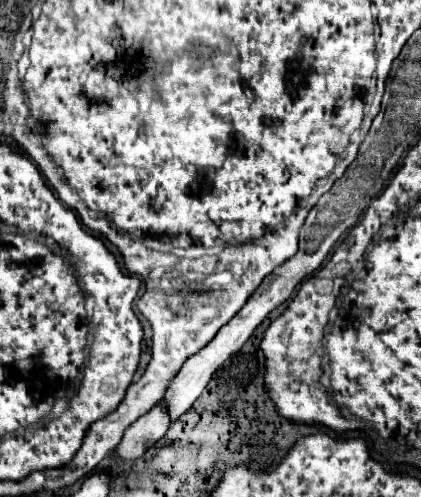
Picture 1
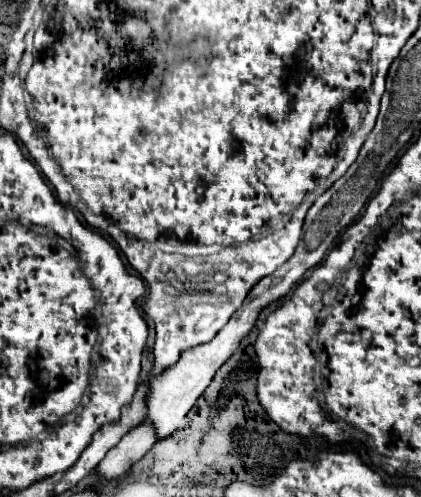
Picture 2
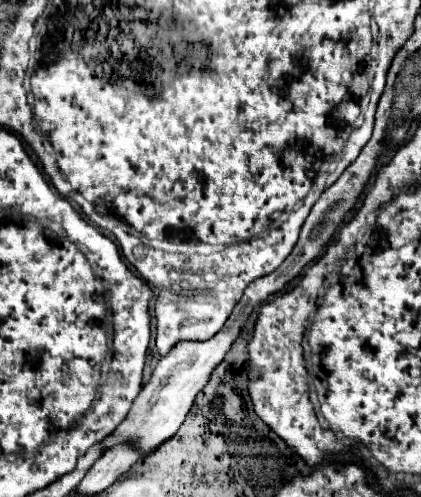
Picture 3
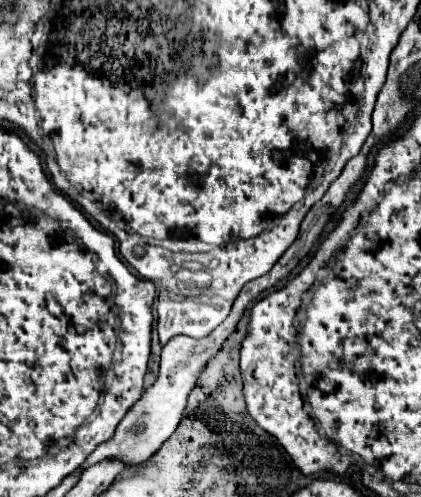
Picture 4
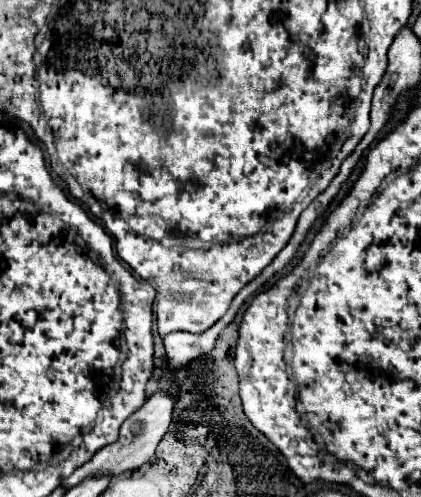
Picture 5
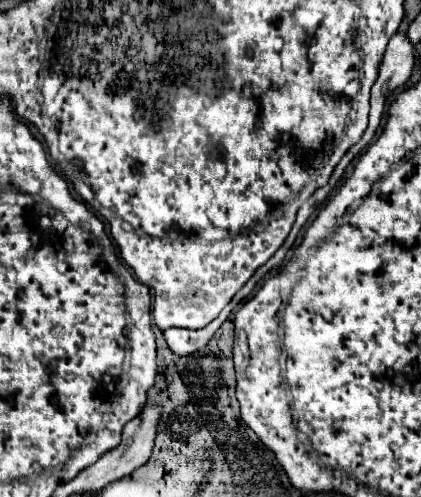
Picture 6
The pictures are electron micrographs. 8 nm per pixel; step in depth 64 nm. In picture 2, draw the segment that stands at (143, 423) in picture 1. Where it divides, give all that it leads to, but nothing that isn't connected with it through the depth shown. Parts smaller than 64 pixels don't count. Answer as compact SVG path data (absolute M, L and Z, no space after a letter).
M140 424L138 428L132 428L124 438L108 450L104 460L96 466L96 476L102 480L114 480L130 470L134 462L138 462L156 442L156 432L150 424Z

